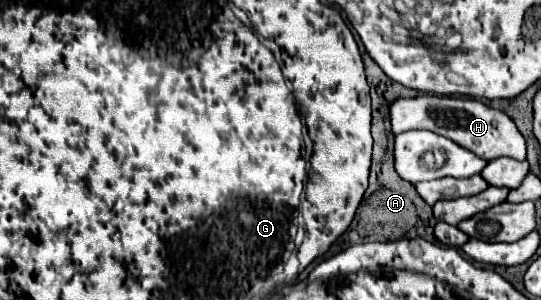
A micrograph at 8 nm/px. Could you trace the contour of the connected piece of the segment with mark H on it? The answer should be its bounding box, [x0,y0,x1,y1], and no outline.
[389,94,525,162]

